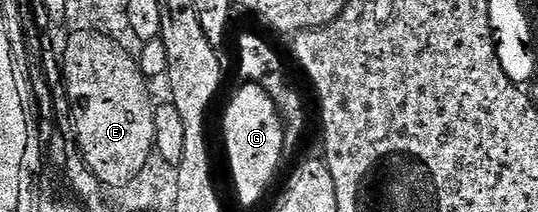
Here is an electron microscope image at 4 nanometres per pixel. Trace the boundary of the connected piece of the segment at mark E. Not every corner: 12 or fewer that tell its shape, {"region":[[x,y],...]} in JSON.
{"region":[[99,29],[70,32],[77,141],[105,185],[155,151],[148,79]]}

